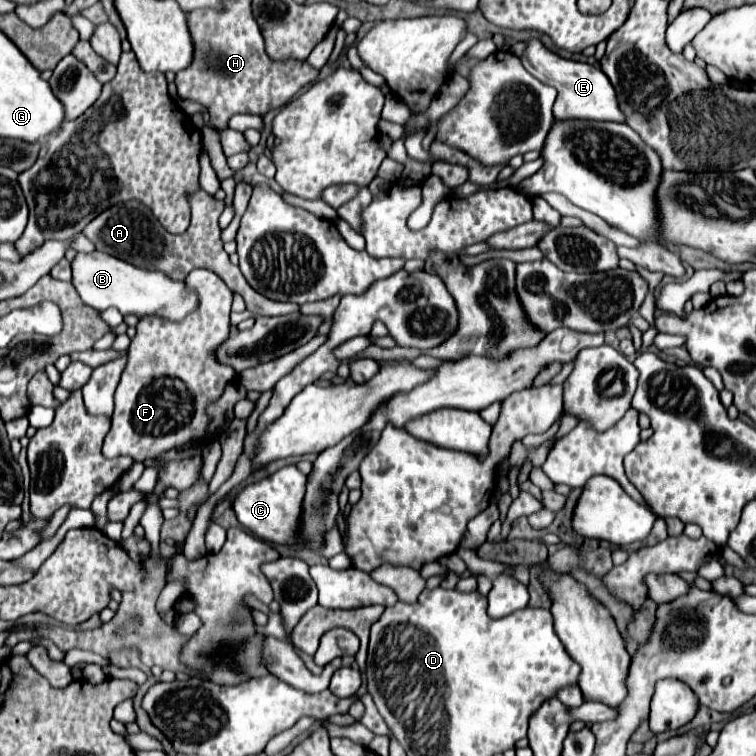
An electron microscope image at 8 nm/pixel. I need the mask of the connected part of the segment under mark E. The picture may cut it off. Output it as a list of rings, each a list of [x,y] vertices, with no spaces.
[[[527,39],[525,41],[525,51],[519,57],[523,67],[535,75],[541,83],[555,87],[557,89],[557,101],[553,105],[553,115],[555,119],[593,119],[593,121],[625,121],[623,113],[619,111],[617,105],[617,95],[615,89],[611,87],[607,75],[589,65],[589,63],[579,63],[571,59],[563,59],[555,53],[551,53],[539,39]]]

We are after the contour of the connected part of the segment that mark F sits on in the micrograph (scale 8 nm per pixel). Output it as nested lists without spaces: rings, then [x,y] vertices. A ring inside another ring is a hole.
[[[193,269],[187,275],[185,285],[197,293],[199,303],[195,311],[191,311],[181,321],[169,321],[159,315],[147,315],[141,317],[137,325],[137,335],[129,345],[127,363],[119,387],[115,391],[115,413],[113,413],[111,429],[103,443],[105,457],[127,455],[135,461],[157,459],[159,455],[171,449],[183,447],[191,439],[203,439],[211,423],[211,417],[207,415],[207,405],[217,401],[223,395],[225,387],[237,381],[235,369],[219,363],[219,359],[215,357],[219,343],[225,343],[229,337],[229,327],[231,327],[229,313],[231,313],[233,293],[223,283],[223,279],[219,279],[215,273],[207,269]]]

